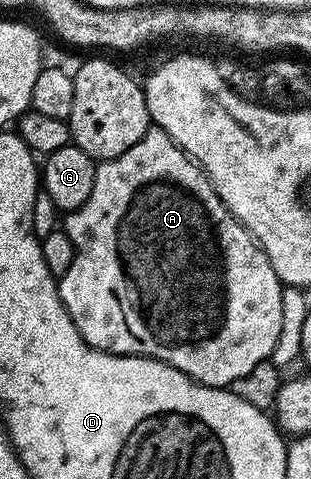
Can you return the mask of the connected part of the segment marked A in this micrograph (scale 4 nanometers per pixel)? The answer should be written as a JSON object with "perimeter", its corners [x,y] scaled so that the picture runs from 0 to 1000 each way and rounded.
{"perimeter":[[[508,267],[476,269],[466,284],[453,284],[453,292],[441,292],[441,301],[428,301],[428,309],[415,309],[402,317],[389,317],[389,326],[373,330],[347,330],[322,336],[305,349],[305,374],[299,376],[299,401],[286,401],[286,418],[273,418],[273,426],[260,434],[225,441],[212,449],[215,455],[199,457],[196,478],[222,493],[222,501],[235,505],[241,532],[235,547],[222,551],[222,568],[209,568],[186,582],[190,591],[190,622],[209,635],[209,643],[222,651],[222,660],[235,668],[235,676],[248,676],[248,693],[270,706],[280,716],[299,727],[334,731],[354,739],[424,739],[444,747],[502,747],[531,760],[543,760],[556,768],[569,768],[582,777],[595,777],[595,785],[608,785],[627,797],[646,800],[653,806],[698,806],[707,810],[740,810],[749,793],[765,793],[775,785],[791,785],[810,768],[826,768],[826,760],[862,754],[875,745],[871,737],[904,722],[897,704],[904,701],[904,618],[916,603],[907,589],[900,589],[891,568],[878,568],[878,551],[865,551],[865,534],[852,534],[852,526],[833,516],[833,507],[807,495],[797,480],[775,470],[746,447],[730,441],[730,428],[717,424],[698,409],[698,401],[678,390],[678,378],[653,361],[650,351],[640,349],[637,338],[601,328],[601,319],[579,309],[572,301],[540,284],[527,271]]]}

